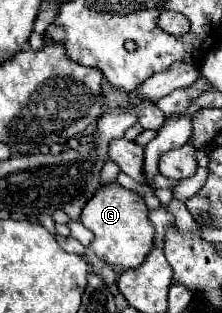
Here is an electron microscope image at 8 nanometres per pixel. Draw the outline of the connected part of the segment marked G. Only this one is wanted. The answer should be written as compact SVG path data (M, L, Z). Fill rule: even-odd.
M107 184L95 192L95 196L85 204L81 212L81 222L95 234L91 248L97 258L105 260L111 266L119 266L121 270L135 270L143 264L147 254L153 248L155 228L147 218L149 210L141 196L135 192L121 188L119 184Z

